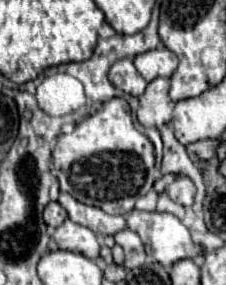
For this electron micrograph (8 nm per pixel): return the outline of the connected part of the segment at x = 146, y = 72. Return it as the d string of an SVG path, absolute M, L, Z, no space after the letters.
M156 47L152 51L136 55L134 65L146 81L152 81L156 77L172 77L178 67L178 57L166 47Z

